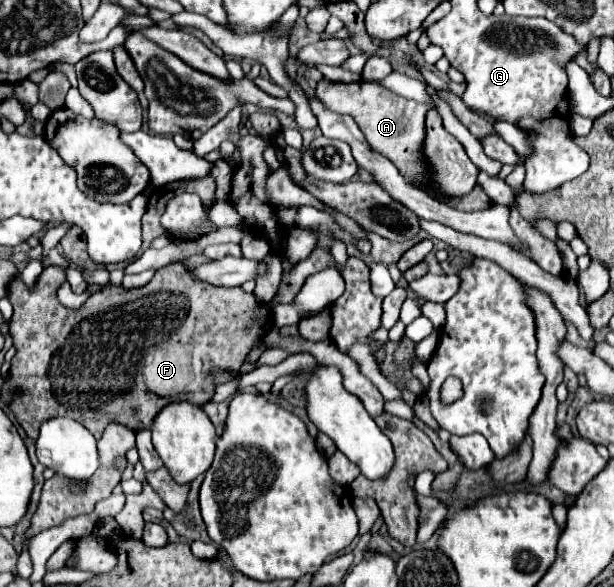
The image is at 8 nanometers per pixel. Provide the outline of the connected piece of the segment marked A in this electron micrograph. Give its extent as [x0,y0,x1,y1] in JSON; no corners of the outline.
[316,78,492,212]

